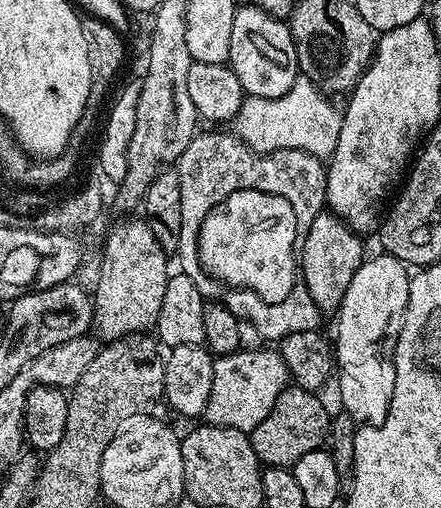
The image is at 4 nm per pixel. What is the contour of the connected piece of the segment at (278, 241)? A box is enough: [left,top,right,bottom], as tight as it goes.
[199,192,296,300]

